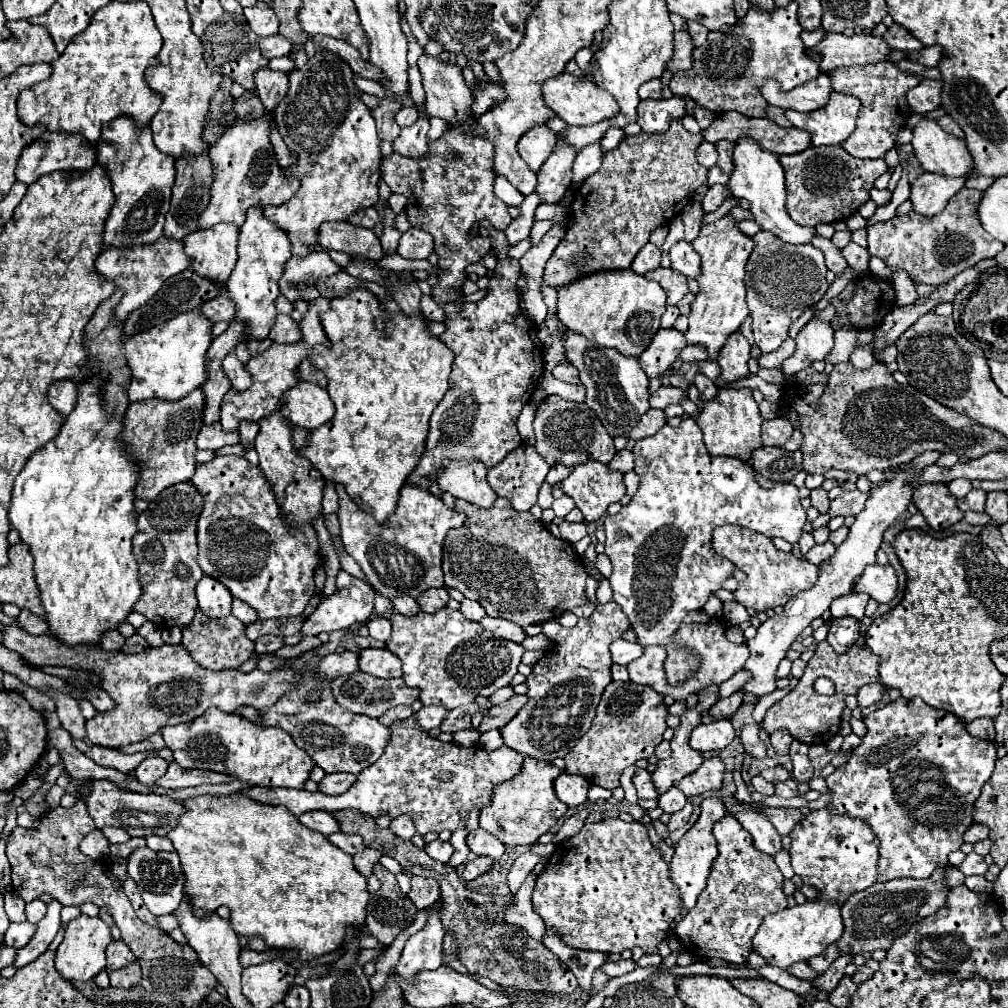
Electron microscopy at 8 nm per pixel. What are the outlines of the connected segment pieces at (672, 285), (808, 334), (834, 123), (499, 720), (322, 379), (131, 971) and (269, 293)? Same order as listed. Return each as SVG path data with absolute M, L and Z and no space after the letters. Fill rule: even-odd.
M659 267L655 271L645 273L645 277L657 281L665 289L665 293L667 293L667 305L677 305L689 293L689 289L687 289L687 277L679 275L679 271L675 271L675 269L663 269L663 267Z
M811 319L797 335L797 351L789 359L781 363L781 373L783 375L795 375L801 369L807 369L811 361L823 361L825 355L833 347L833 333L835 329L831 327L829 321L821 319Z
M831 91L831 99L825 107L811 113L785 111L785 115L793 127L809 131L815 147L821 147L841 145L841 141L845 141L855 131L857 111L859 99Z
M513 695L509 701L489 709L479 725L479 733L503 727L503 723L509 723L515 717L515 713L519 711L519 707L523 707L525 703L527 703L527 695Z
M303 361L301 363L299 377L301 377L301 381L311 381L311 383L315 383L319 387L325 387L327 385L327 377L323 373L319 373L317 367L313 367L309 361Z
M129 963L117 971L111 971L109 973L109 979L111 979L111 987L121 987L121 989L131 989L139 983L141 979L141 969L139 969L139 963Z
M249 207L247 219L239 233L239 259L235 263L235 269L231 273L231 279L227 281L229 297L237 303L237 317L239 321L245 321L249 325L247 337L265 339L269 335L271 323L275 323L275 299L279 297L279 279L283 275L283 263L291 257L287 233L279 227L275 227L269 219L263 215L263 207Z

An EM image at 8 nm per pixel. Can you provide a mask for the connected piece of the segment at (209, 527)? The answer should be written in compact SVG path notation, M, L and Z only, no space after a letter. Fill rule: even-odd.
M215 457L205 465L197 465L197 471L191 481L205 501L197 523L199 565L203 573L221 581L233 593L233 597L249 603L257 611L259 619L301 615L309 599L315 595L313 575L315 569L321 565L321 543L315 527L311 523L291 527L275 501L275 493L271 493L271 483L267 483L263 471L257 465L251 465L245 457Z

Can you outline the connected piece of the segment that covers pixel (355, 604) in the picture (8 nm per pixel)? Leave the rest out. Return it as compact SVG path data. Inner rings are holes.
M339 569L337 593L325 597L315 613L303 623L303 635L317 635L321 631L349 629L355 623L365 623L373 611L375 591L361 579Z

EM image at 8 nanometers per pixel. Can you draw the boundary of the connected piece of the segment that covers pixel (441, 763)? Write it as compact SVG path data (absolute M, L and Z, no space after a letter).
M415 715L393 723L391 731L393 731L391 741L389 741L385 753L381 755L381 759L375 761L371 767L363 769L357 775L357 781L351 785L351 789L345 791L343 795L329 797L329 795L323 795L319 791L309 793L309 791L303 791L303 789L295 791L295 789L273 789L273 787L253 787L253 789L241 791L241 793L245 793L247 797L251 797L259 803L285 805L297 817L301 813L315 811L315 809L321 809L321 811L359 809L361 813L367 813L367 815L373 815L373 817L391 815L393 819L407 813L407 815L413 817L417 833L421 833L421 835L431 833L431 831L439 833L443 829L455 831L459 827L465 827L467 831L473 831L473 829L477 829L477 819L479 819L481 807L489 805L493 787L503 783L503 781L509 781L511 777L515 777L521 771L521 765L523 765L523 759L525 759L525 755L519 755L517 751L511 751L509 747L501 747L493 753L487 753L477 745L461 747L461 745L455 745L455 743L443 743L443 741L431 737L427 731L419 731L419 727L415 727Z

